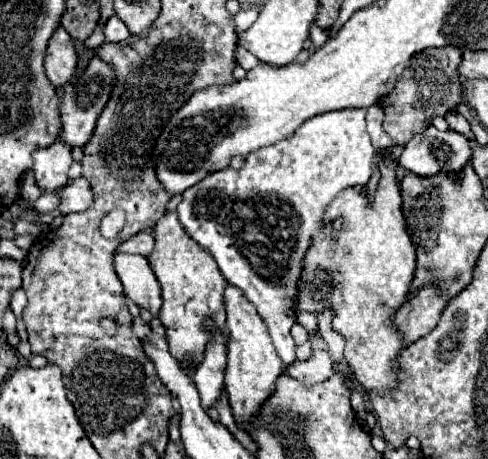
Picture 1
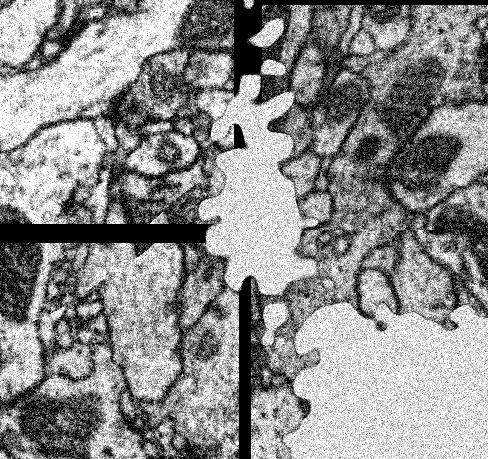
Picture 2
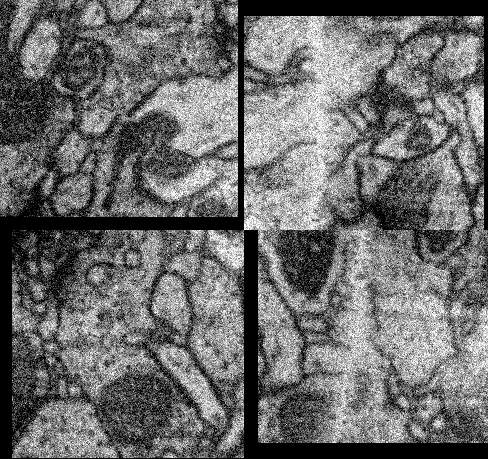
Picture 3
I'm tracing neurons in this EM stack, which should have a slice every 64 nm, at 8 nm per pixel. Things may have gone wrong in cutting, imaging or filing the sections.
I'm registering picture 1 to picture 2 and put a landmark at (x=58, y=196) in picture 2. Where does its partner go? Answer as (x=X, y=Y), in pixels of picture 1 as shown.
(x=329, y=188)

